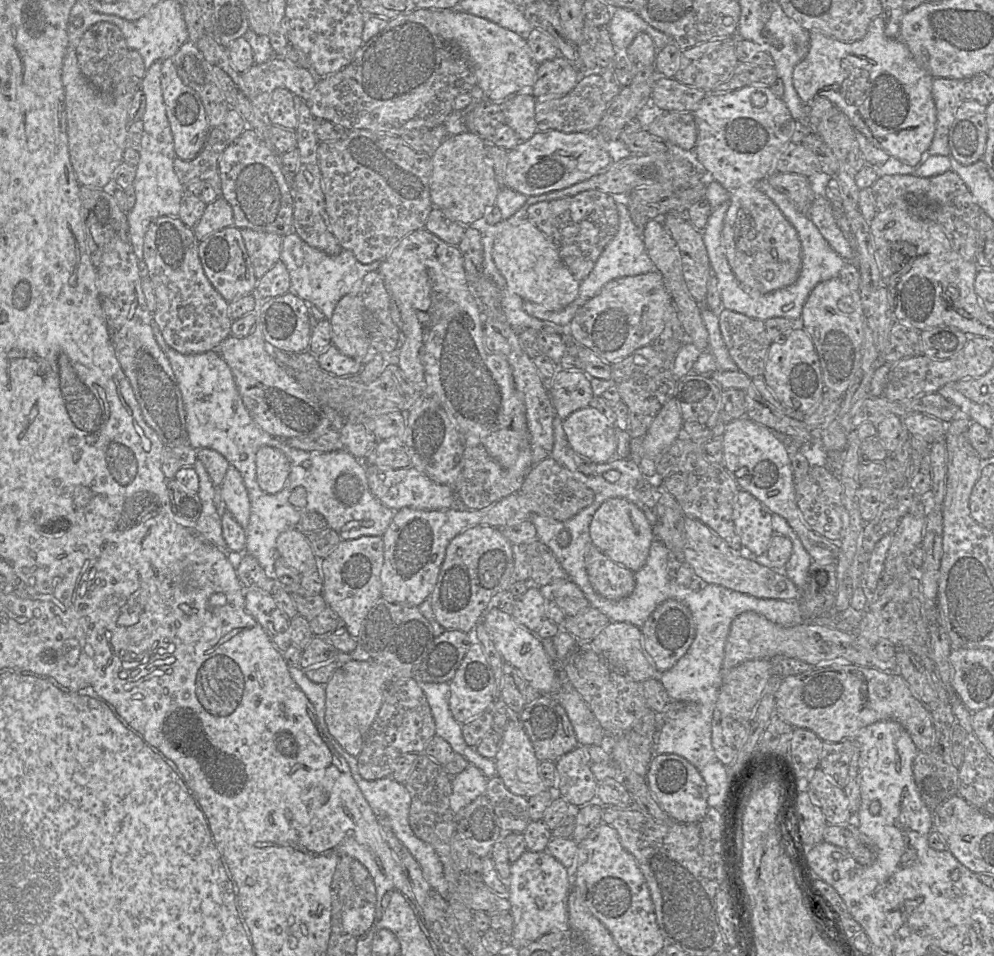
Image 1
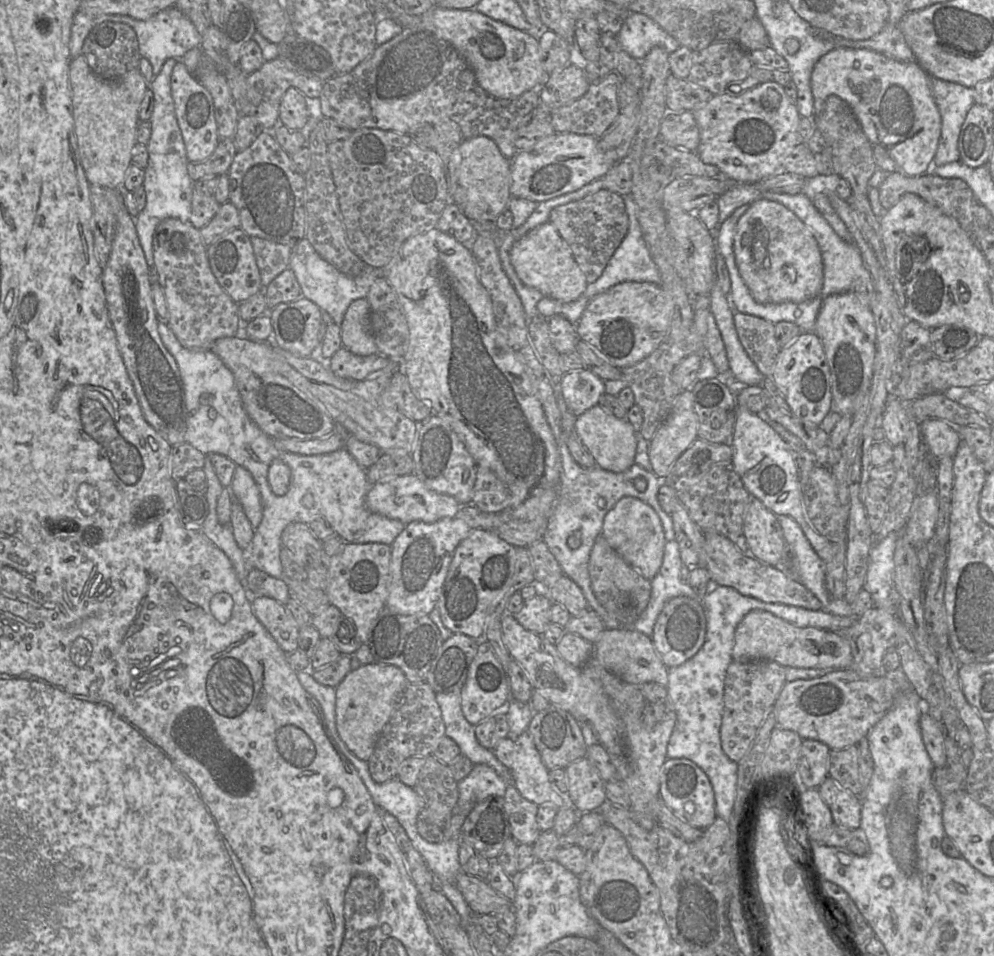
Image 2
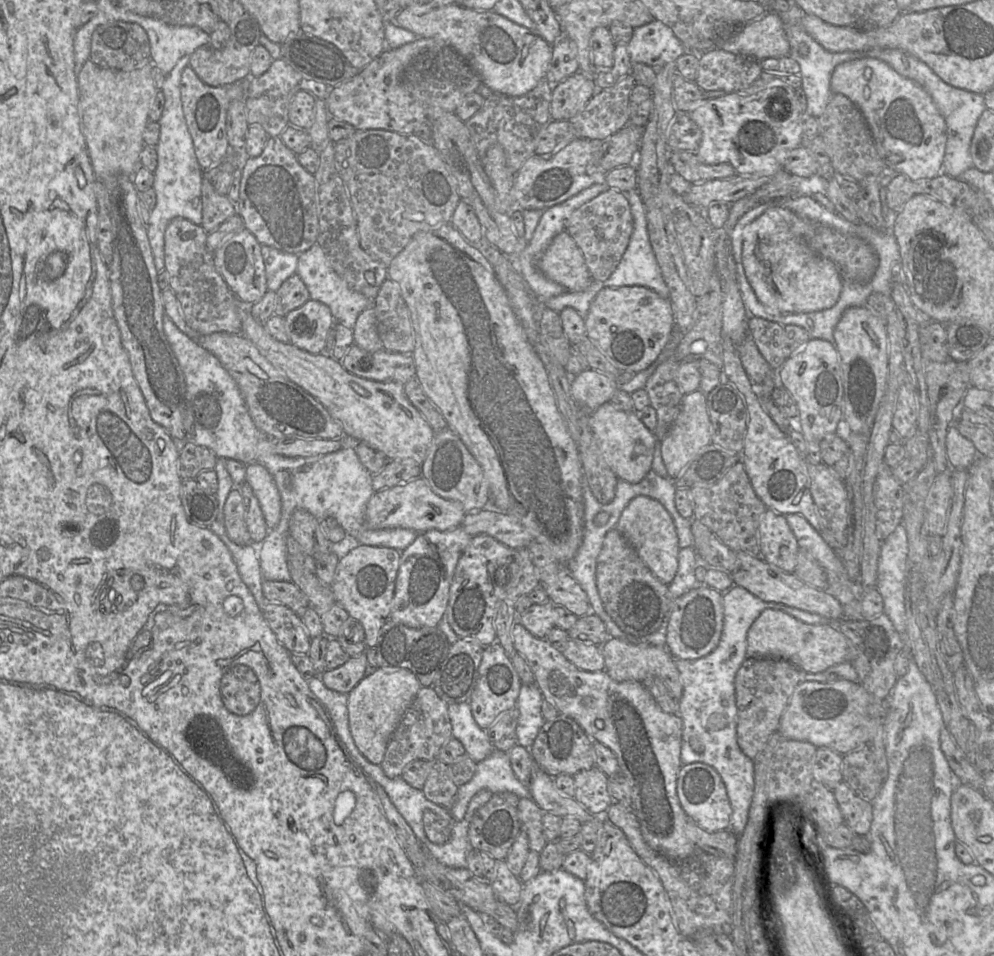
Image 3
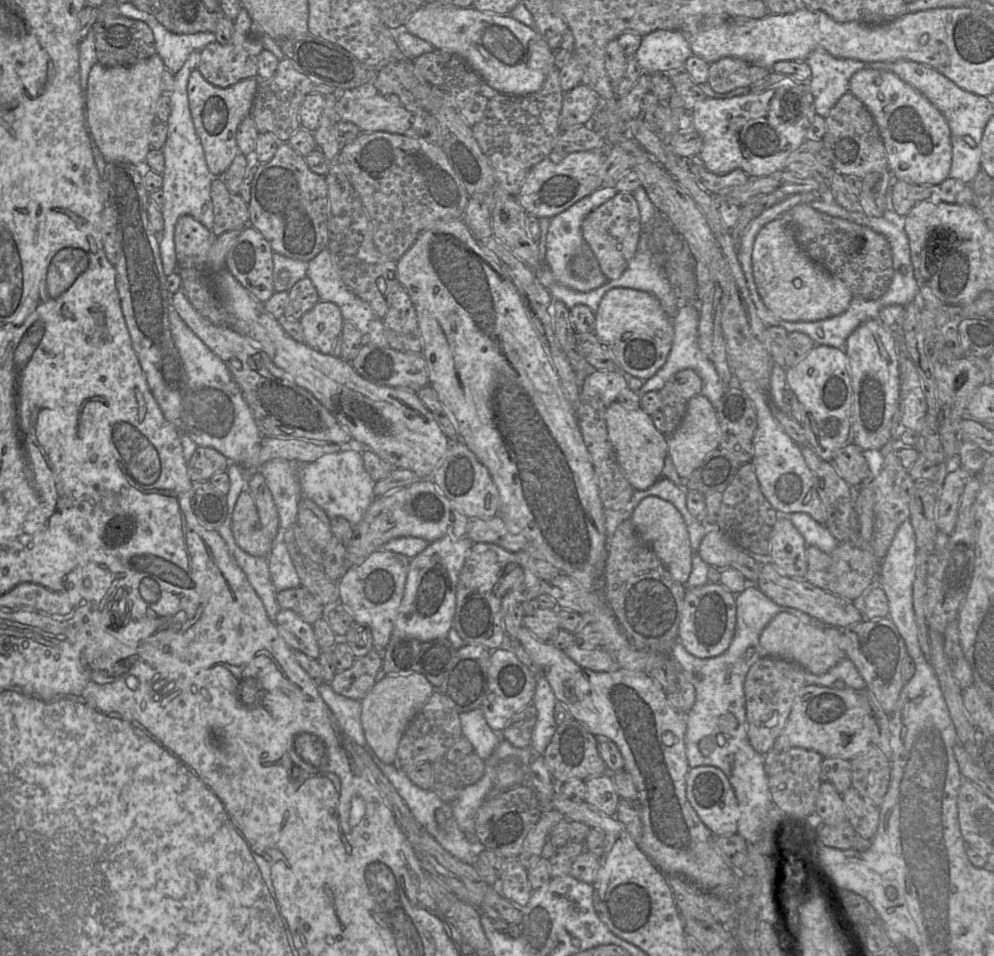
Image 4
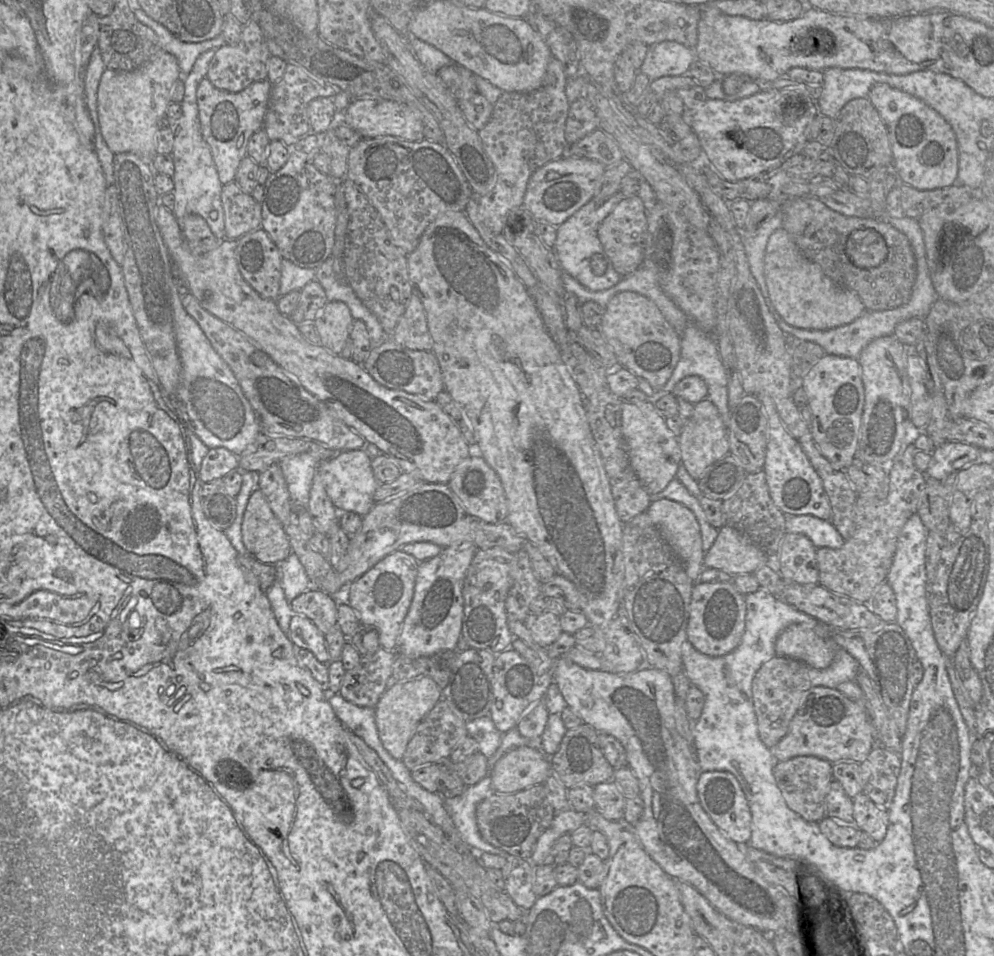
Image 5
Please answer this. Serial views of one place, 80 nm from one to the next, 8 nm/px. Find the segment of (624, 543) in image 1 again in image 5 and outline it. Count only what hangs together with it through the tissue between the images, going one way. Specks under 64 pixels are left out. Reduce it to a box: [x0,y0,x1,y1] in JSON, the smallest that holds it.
[645,498,705,581]

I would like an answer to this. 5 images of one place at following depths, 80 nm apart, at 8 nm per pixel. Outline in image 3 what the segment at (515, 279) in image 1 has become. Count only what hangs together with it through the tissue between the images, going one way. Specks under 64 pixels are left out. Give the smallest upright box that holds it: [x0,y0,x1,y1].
[536,231,592,291]

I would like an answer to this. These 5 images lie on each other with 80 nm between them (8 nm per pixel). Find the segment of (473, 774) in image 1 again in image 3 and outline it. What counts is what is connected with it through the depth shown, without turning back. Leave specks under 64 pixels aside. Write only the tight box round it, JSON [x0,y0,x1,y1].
[450,749,531,821]

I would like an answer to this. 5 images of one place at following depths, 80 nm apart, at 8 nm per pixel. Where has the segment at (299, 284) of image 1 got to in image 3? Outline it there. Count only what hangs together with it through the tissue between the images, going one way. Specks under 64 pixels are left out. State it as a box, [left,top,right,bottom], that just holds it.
[296,244,372,329]

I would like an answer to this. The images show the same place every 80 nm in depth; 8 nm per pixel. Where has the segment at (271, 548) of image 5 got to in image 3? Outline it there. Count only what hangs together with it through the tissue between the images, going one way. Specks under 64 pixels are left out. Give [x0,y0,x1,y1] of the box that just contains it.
[223,487,252,545]

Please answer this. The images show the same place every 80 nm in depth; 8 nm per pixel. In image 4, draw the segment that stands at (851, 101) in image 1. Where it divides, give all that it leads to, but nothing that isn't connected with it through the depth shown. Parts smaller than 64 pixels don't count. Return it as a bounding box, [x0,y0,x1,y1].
[849,69,950,185]

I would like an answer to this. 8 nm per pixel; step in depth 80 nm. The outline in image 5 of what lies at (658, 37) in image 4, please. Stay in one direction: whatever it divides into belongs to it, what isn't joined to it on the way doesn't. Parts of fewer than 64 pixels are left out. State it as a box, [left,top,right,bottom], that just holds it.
[640,41,695,81]

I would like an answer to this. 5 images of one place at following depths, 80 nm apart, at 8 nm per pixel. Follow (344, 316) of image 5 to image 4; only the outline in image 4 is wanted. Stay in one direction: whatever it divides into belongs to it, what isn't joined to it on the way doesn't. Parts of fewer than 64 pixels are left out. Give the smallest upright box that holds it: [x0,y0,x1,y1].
[299,301,345,354]

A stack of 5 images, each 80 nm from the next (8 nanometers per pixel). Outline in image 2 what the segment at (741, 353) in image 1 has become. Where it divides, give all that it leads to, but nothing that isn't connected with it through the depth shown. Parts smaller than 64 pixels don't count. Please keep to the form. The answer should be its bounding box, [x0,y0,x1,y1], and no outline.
[733,312,781,379]

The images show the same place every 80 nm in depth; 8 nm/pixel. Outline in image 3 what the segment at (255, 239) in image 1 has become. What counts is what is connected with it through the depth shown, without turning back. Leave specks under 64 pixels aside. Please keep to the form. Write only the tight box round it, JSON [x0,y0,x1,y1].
[261,245,298,292]

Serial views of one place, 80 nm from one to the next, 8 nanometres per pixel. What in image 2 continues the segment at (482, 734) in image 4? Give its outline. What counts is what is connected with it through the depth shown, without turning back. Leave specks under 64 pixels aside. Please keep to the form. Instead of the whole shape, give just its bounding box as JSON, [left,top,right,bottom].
[436,693,510,781]

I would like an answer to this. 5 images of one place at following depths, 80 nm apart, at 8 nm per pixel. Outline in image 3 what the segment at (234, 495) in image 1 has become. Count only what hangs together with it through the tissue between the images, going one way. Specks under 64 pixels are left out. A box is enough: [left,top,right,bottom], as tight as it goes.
[245,465,281,530]

